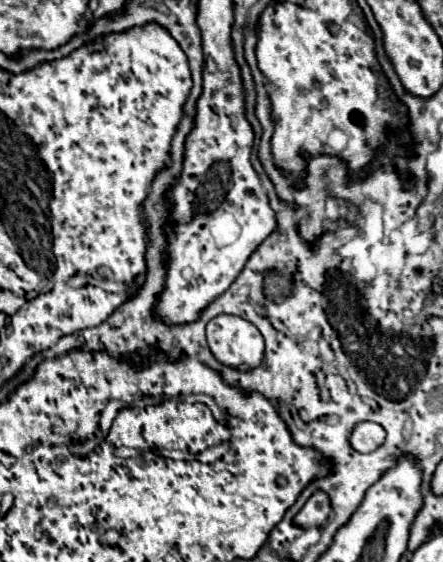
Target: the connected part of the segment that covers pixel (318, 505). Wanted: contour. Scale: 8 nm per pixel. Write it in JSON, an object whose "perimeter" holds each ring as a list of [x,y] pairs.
{"perimeter":[[[325,492],[313,494],[307,504],[301,508],[301,512],[295,516],[295,524],[301,528],[319,528],[331,512],[331,504]]]}

